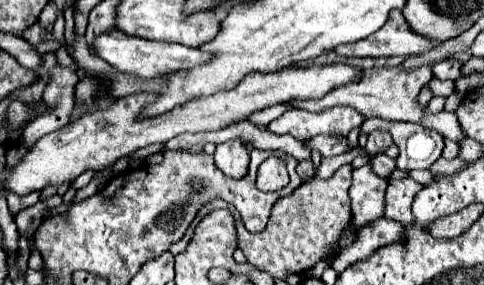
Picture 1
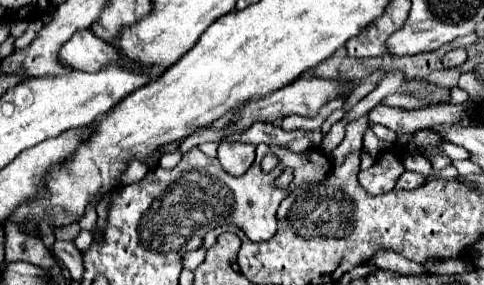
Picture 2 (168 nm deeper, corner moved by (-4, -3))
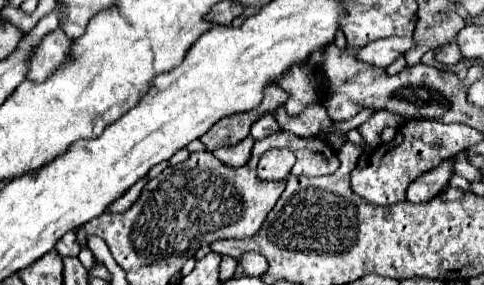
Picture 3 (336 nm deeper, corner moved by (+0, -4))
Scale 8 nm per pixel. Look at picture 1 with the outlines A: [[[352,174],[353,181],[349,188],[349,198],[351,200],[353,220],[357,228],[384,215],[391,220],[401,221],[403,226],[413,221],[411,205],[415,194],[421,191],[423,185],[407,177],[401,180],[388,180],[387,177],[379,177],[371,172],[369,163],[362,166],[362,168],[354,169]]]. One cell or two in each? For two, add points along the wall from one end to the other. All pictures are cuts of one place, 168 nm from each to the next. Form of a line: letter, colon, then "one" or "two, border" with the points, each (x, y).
A: two, border (389, 180), (384, 190), (385, 214)

